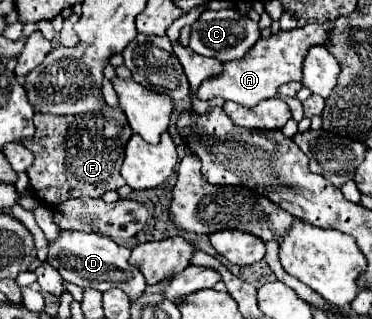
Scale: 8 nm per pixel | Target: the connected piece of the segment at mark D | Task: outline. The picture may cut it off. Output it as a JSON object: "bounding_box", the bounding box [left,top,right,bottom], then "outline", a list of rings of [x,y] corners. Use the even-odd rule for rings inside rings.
{"bounding_box":[48,230,146,300],"outline":[[[64,230],[56,242],[50,242],[48,262],[60,272],[60,276],[66,282],[76,284],[80,288],[94,288],[94,290],[106,292],[116,286],[124,290],[130,300],[136,300],[146,288],[146,280],[142,278],[142,272],[136,266],[130,266],[130,250],[124,246],[118,246],[114,240],[102,234]],[[114,266],[128,266],[128,268],[122,270]]]}

